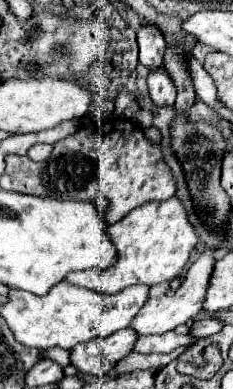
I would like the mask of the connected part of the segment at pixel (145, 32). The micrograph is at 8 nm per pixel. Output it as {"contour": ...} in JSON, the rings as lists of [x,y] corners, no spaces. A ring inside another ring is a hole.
{"contour":[[[142,25],[136,31],[138,37],[138,49],[140,49],[140,63],[148,69],[156,69],[162,65],[162,57],[166,51],[166,41],[162,31],[156,25]]]}

